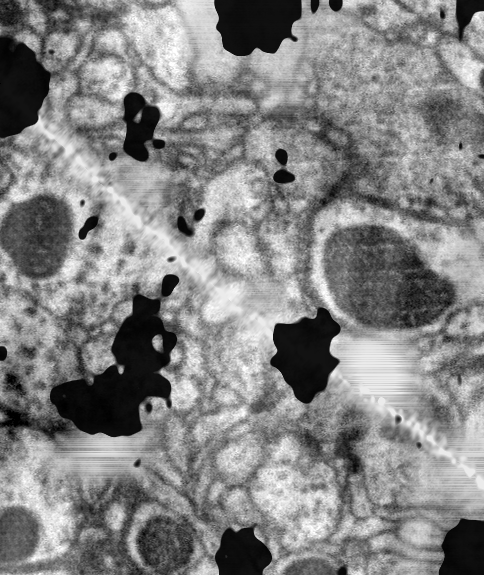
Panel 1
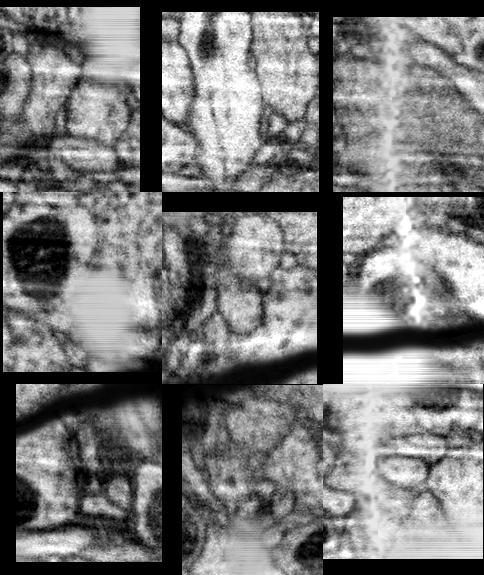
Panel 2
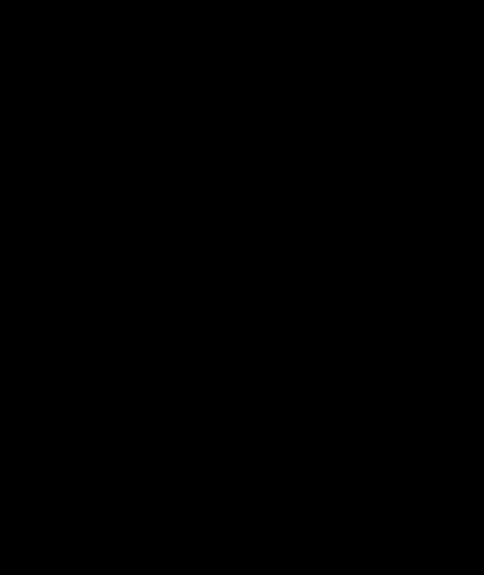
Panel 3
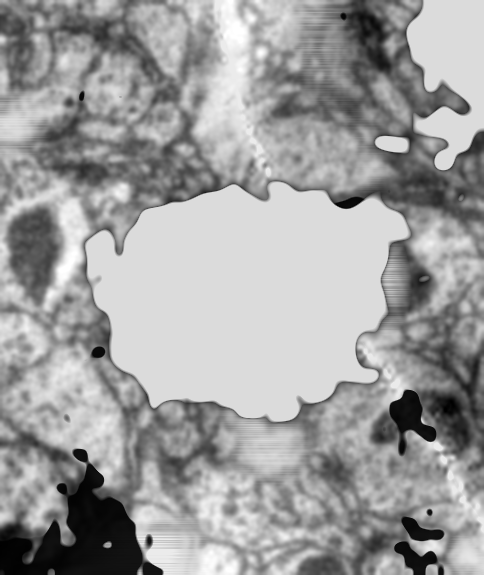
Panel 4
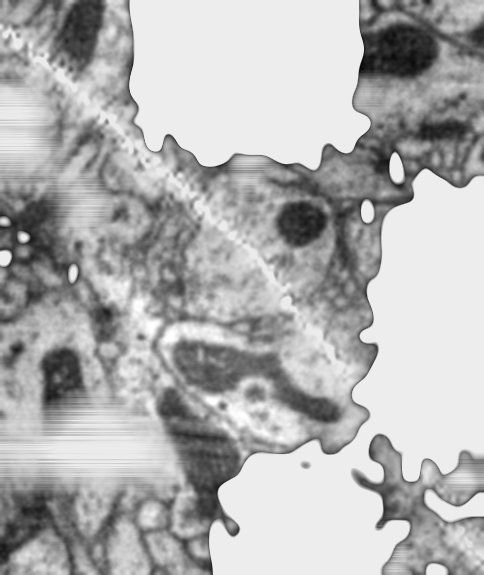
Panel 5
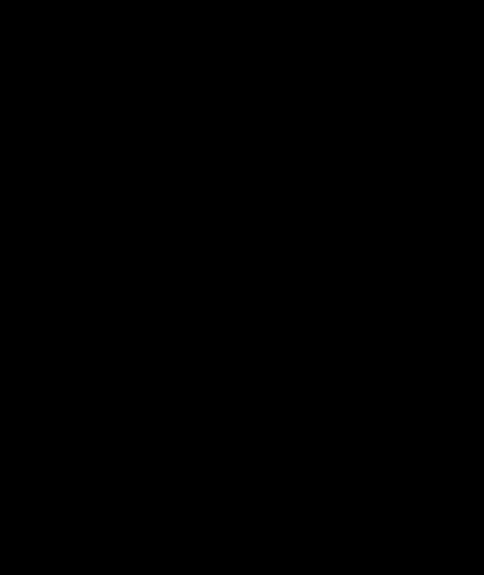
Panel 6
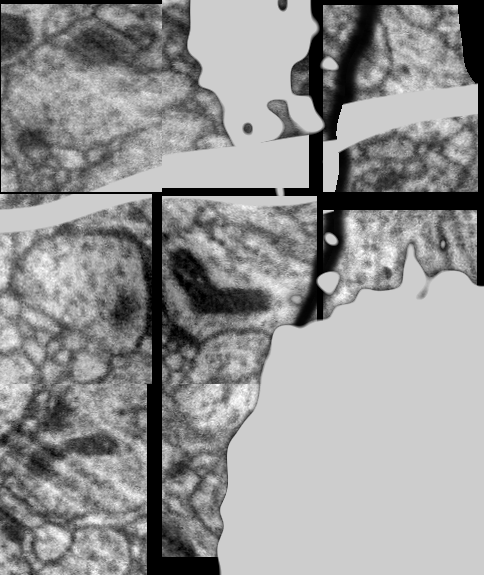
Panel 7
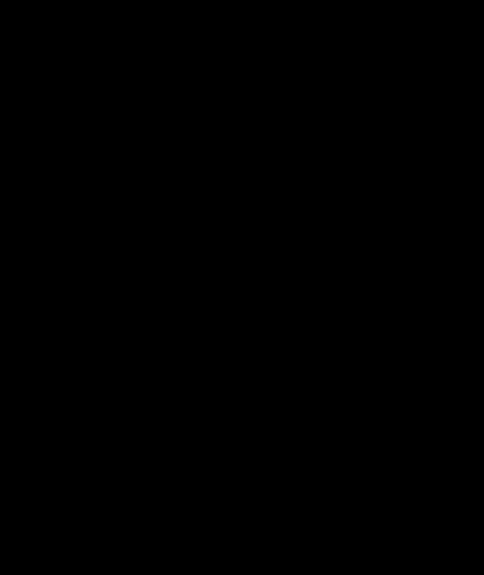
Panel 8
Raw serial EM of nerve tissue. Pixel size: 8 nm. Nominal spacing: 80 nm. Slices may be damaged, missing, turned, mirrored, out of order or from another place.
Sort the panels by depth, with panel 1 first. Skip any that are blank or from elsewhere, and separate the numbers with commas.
1, 2, 4, 7, 5

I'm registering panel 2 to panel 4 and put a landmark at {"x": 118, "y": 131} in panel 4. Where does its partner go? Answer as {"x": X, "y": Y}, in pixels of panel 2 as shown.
{"x": 96, "y": 153}

